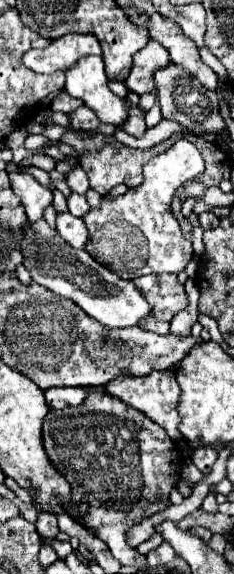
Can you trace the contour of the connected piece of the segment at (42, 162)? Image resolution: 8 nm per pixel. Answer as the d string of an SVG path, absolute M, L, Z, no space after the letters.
M33 154L33 156L23 158L21 166L37 166L37 168L43 168L43 170L51 172L55 168L55 160L49 158L49 156L43 156L43 154Z

